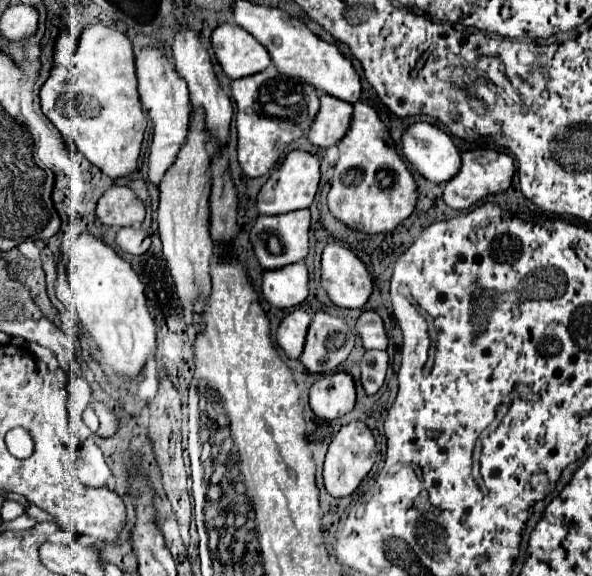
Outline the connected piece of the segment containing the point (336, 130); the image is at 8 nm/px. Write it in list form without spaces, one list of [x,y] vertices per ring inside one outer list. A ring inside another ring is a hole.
[[[323,93],[321,109],[313,121],[313,129],[309,129],[307,133],[307,139],[321,149],[329,149],[347,135],[351,127],[351,117],[353,117],[351,103],[339,101]]]

